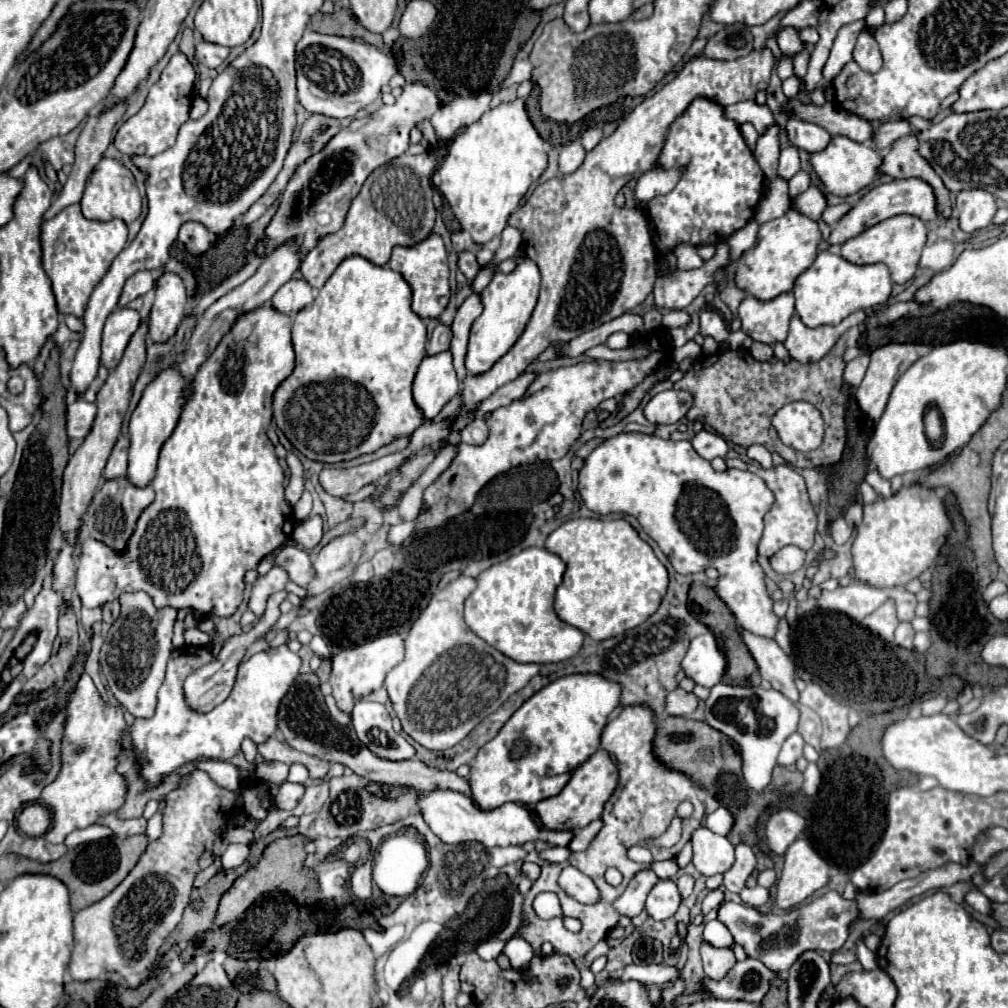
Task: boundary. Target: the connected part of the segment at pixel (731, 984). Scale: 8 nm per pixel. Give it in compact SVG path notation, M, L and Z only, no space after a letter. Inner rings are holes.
M746 958L744 962L738 962L724 980L720 982L706 980L704 986L712 992L714 998L760 1002L770 990L770 982L776 976L778 974L770 970L766 964L762 964L760 960Z

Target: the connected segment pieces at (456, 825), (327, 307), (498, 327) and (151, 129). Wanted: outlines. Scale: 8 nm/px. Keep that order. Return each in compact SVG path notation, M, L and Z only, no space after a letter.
M434 790L420 796L420 812L432 828L432 832L446 844L460 842L482 842L486 848L494 846L520 846L526 842L548 842L550 846L568 846L574 838L574 830L550 830L544 828L534 814L522 804L502 804L494 810L482 810L470 796L452 790Z
M350 256L346 258L336 272L330 276L330 280L322 286L320 294L316 296L314 304L308 308L302 308L296 316L294 316L294 326L292 326L292 346L296 352L296 368L294 372L278 386L276 394L274 394L274 420L278 424L278 428L286 434L286 438L294 444L294 448L298 448L306 458L316 460L316 462L324 462L324 464L334 464L334 462L344 462L344 460L354 460L362 454L372 454L382 446L388 446L390 442L398 440L398 438L406 438L410 436L426 418L422 414L422 410L416 406L414 396L412 396L412 384L414 384L414 374L418 364L424 360L426 356L426 326L422 322L420 316L416 316L410 308L410 286L404 282L404 278L396 272L392 272L388 266L374 266L372 262L368 262L362 256Z
M516 254L516 270L512 274L496 272L492 282L482 290L482 302L484 312L476 318L470 330L470 342L468 342L468 354L466 354L466 370L472 376L488 372L520 338L524 332L536 302L538 302L538 290L540 290L540 274L536 264L528 260L528 256Z
M182 52L174 54L168 66L164 68L160 80L150 88L142 110L130 120L126 120L122 128L116 132L114 146L124 154L144 154L144 156L156 156L168 150L176 142L176 134L180 126L188 120L194 78L196 78L196 72L188 62L188 58Z

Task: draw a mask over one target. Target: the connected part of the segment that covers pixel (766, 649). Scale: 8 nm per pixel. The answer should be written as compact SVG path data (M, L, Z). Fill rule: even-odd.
M746 630L742 634L742 638L760 668L760 676L766 678L774 690L782 692L792 702L798 702L800 694L794 686L794 680L796 680L794 660L788 658L774 640L768 640L762 636L752 636Z

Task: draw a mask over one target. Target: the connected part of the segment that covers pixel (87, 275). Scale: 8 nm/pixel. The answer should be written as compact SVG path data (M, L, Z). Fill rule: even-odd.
M72 204L42 224L40 242L42 266L48 278L52 280L52 292L56 298L58 312L82 318L92 290L110 270L112 260L127 246L128 228L122 220L86 220L80 212L80 204Z

